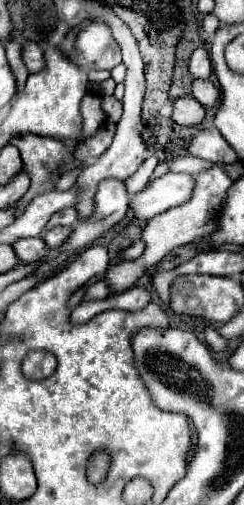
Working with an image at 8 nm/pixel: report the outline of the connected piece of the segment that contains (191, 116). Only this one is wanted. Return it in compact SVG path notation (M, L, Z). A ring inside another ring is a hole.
M180 97L174 101L174 113L172 113L172 121L176 121L178 125L200 125L206 117L206 109L204 105L200 105L194 97Z

